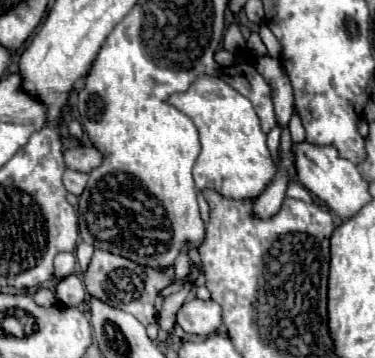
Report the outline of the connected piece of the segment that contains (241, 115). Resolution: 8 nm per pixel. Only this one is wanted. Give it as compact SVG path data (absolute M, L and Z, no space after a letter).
M202 74L190 84L190 90L172 94L166 102L184 112L198 128L202 152L194 164L196 188L214 188L226 198L258 198L272 182L276 164L270 160L266 134L260 130L260 120L248 98L238 94L218 76Z

